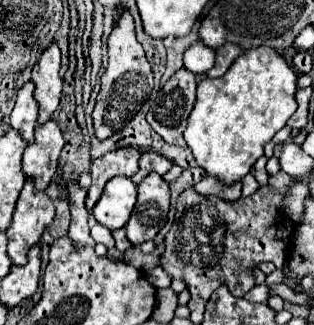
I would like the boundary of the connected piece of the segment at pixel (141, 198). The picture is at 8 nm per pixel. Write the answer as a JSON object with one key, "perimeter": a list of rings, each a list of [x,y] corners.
{"perimeter":[[[150,173],[138,185],[138,203],[126,225],[126,237],[132,245],[142,245],[156,237],[164,227],[170,209],[170,187],[158,173]]]}

